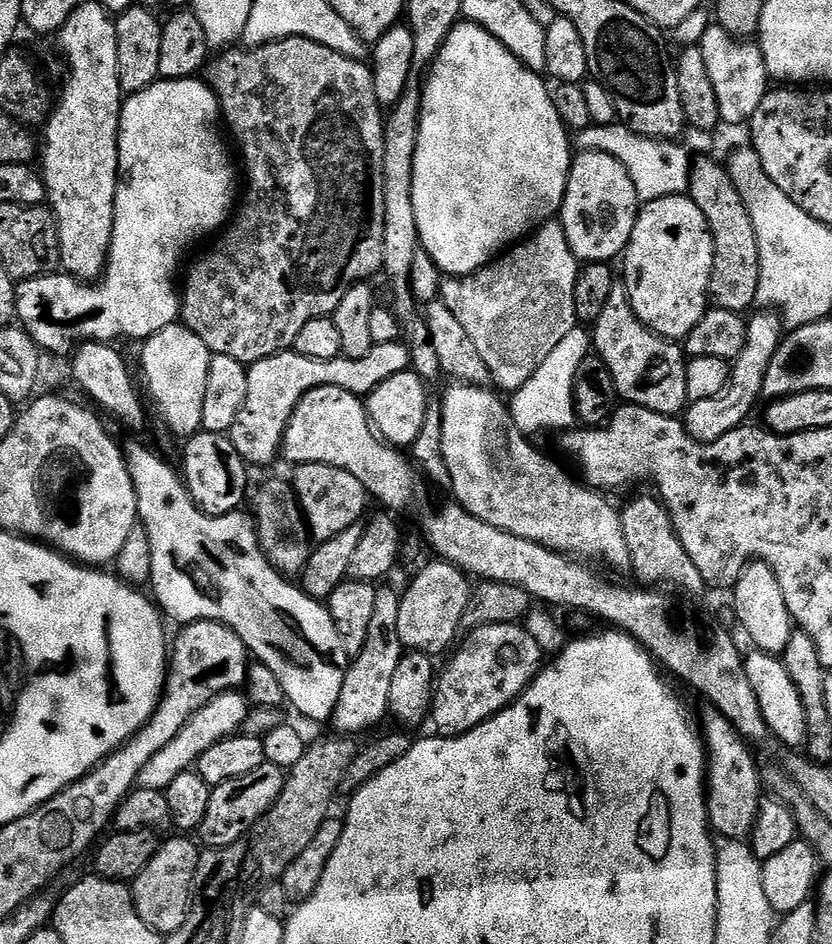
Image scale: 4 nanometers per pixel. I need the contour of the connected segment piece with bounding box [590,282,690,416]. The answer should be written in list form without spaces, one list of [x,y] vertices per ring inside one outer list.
[[[623,283],[613,284],[610,298],[602,314],[591,325],[590,335],[595,355],[606,362],[606,370],[614,378],[616,395],[621,401],[654,410],[663,416],[676,416],[687,409],[690,401],[686,394],[686,353],[679,343],[665,340],[651,332],[637,318]]]

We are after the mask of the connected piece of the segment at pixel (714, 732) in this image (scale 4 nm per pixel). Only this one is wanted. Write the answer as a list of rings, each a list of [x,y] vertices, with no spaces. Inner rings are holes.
[[[705,707],[702,739],[706,745],[706,803],[708,823],[717,837],[747,841],[752,835],[762,803],[762,768],[752,757],[749,741],[722,714],[722,710]]]

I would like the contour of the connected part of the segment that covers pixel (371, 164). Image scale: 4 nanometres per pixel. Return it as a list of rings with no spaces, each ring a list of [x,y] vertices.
[[[291,36],[291,37],[290,37],[290,38],[286,38],[286,39],[285,39],[285,40],[272,40],[272,41],[271,41],[271,42],[270,42],[270,43],[269,43],[269,44],[264,44],[264,45],[262,45],[262,46],[261,46],[261,48],[248,48],[248,49],[247,49],[247,50],[243,50],[243,51],[244,51],[244,52],[234,52],[234,51],[236,51],[236,50],[224,50],[224,51],[221,51],[221,52],[220,52],[220,53],[219,53],[219,55],[217,55],[217,56],[220,56],[220,57],[218,57],[218,58],[217,58],[217,60],[216,60],[216,57],[215,57],[215,59],[213,59],[213,60],[212,60],[212,61],[211,61],[211,63],[209,63],[209,64],[208,64],[208,65],[207,65],[207,68],[206,68],[206,83],[207,83],[207,84],[208,84],[208,85],[210,85],[210,86],[211,86],[211,87],[212,87],[212,92],[213,92],[213,93],[214,93],[214,94],[215,94],[215,96],[216,96],[216,97],[217,97],[217,98],[218,98],[218,102],[219,102],[219,103],[220,103],[220,114],[221,114],[221,117],[222,117],[222,120],[223,120],[223,123],[224,123],[224,124],[225,124],[225,125],[226,125],[226,128],[227,128],[227,131],[228,131],[228,132],[229,132],[229,133],[230,133],[230,136],[231,136],[231,132],[230,132],[230,131],[232,131],[232,136],[233,136],[233,138],[234,138],[234,139],[236,139],[236,144],[237,144],[237,146],[238,146],[238,147],[240,147],[240,156],[241,156],[241,158],[242,158],[242,159],[244,159],[244,168],[245,168],[245,170],[246,170],[246,171],[248,171],[248,201],[246,201],[246,202],[245,202],[245,204],[244,204],[244,205],[242,205],[242,206],[241,206],[241,208],[240,208],[240,205],[239,205],[239,208],[238,208],[238,211],[237,211],[237,212],[236,212],[236,213],[235,213],[235,216],[234,216],[234,219],[233,219],[233,220],[232,220],[232,221],[231,221],[231,223],[229,223],[229,224],[228,224],[228,225],[227,225],[227,227],[225,227],[225,228],[224,228],[224,229],[223,229],[223,232],[222,232],[222,235],[221,235],[221,236],[220,236],[220,237],[219,237],[219,239],[217,239],[217,240],[216,240],[216,241],[215,241],[215,243],[216,243],[216,242],[217,242],[217,244],[216,244],[216,245],[214,245],[214,246],[213,246],[213,248],[212,248],[212,249],[210,249],[210,250],[209,250],[209,252],[208,252],[208,253],[206,253],[206,254],[205,254],[205,256],[204,256],[204,257],[202,257],[202,258],[201,258],[201,260],[200,260],[200,261],[198,261],[198,262],[197,262],[197,264],[196,264],[196,265],[194,265],[194,266],[193,266],[193,268],[192,268],[192,269],[190,269],[190,270],[189,270],[189,272],[188,272],[188,281],[186,281],[186,282],[185,282],[185,284],[182,284],[182,295],[181,295],[181,298],[180,298],[180,314],[179,314],[179,319],[180,319],[180,320],[181,320],[181,321],[182,321],[182,323],[184,323],[184,325],[185,325],[185,326],[186,326],[186,327],[188,327],[188,328],[189,328],[189,329],[190,329],[190,330],[191,330],[191,331],[192,331],[192,332],[193,332],[193,333],[194,333],[194,334],[198,334],[198,338],[202,338],[202,342],[206,342],[206,346],[207,346],[207,347],[208,347],[208,349],[209,349],[209,350],[211,350],[211,351],[212,351],[212,352],[213,352],[213,353],[214,353],[214,354],[215,354],[215,355],[217,355],[217,356],[225,356],[225,357],[226,357],[226,358],[234,358],[234,359],[235,359],[235,360],[237,360],[237,361],[238,361],[238,362],[242,362],[242,363],[243,363],[243,364],[244,364],[244,365],[245,365],[245,366],[247,366],[247,365],[249,365],[249,364],[253,364],[253,363],[254,363],[254,362],[262,362],[262,358],[270,358],[270,357],[271,357],[271,356],[273,356],[273,355],[274,355],[274,354],[278,354],[278,353],[279,353],[279,352],[286,352],[286,351],[289,351],[289,349],[291,349],[291,348],[292,348],[292,347],[293,347],[293,345],[295,345],[295,342],[296,342],[296,339],[297,339],[297,338],[298,338],[298,334],[299,334],[299,332],[300,332],[300,331],[302,331],[302,326],[306,326],[306,322],[314,322],[314,321],[315,321],[315,320],[317,320],[317,318],[318,318],[318,317],[319,317],[319,316],[327,316],[327,317],[331,317],[331,315],[332,315],[332,311],[333,311],[333,310],[334,310],[334,309],[335,309],[335,308],[336,308],[336,307],[337,307],[337,306],[338,306],[338,302],[342,302],[342,298],[343,298],[343,297],[344,297],[344,295],[345,295],[345,294],[346,294],[346,290],[350,290],[350,286],[351,286],[351,285],[352,285],[352,284],[359,284],[359,283],[361,283],[361,282],[368,282],[368,281],[371,281],[371,280],[372,280],[372,279],[373,279],[373,278],[372,278],[372,277],[371,277],[371,276],[372,276],[372,275],[374,275],[374,274],[375,274],[375,272],[377,272],[377,273],[379,273],[379,272],[380,272],[380,271],[381,271],[381,269],[383,269],[383,267],[384,267],[384,263],[383,263],[383,262],[382,262],[382,226],[383,226],[383,225],[384,225],[384,223],[385,223],[385,222],[386,222],[386,201],[384,201],[384,198],[383,198],[383,195],[382,195],[382,182],[383,182],[383,181],[384,181],[384,179],[383,179],[383,178],[382,178],[382,150],[383,150],[383,149],[384,149],[384,117],[385,117],[385,115],[386,115],[386,112],[385,112],[385,109],[384,109],[384,108],[383,108],[383,107],[382,107],[382,105],[380,105],[380,103],[379,103],[379,102],[378,102],[378,98],[377,98],[377,97],[376,97],[376,95],[375,95],[375,94],[374,94],[374,78],[373,78],[373,77],[372,77],[372,70],[371,70],[371,67],[369,67],[369,65],[368,65],[368,64],[367,64],[367,63],[365,63],[365,61],[364,61],[364,60],[355,60],[355,59],[354,59],[354,58],[350,58],[350,57],[349,57],[349,56],[347,56],[347,55],[346,55],[346,54],[338,54],[338,50],[330,50],[330,46],[322,46],[322,45],[321,45],[321,44],[319,44],[319,43],[318,43],[318,42],[314,42],[314,41],[313,41],[313,40],[311,40],[311,39],[310,39],[310,38],[302,38],[302,37],[301,37],[301,36]]]

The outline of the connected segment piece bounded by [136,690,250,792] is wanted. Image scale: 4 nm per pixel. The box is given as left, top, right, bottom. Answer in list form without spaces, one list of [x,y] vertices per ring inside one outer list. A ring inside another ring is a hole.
[[[240,690],[223,692],[218,698],[206,702],[206,706],[202,706],[202,710],[198,710],[198,714],[194,714],[190,722],[182,726],[182,730],[178,730],[178,736],[162,746],[162,750],[158,750],[158,754],[154,754],[154,758],[142,766],[136,779],[137,785],[146,790],[163,792],[170,786],[170,782],[174,782],[174,778],[178,778],[178,774],[189,771],[197,758],[206,754],[210,746],[214,746],[214,742],[222,742],[228,736],[237,735],[248,721],[249,711],[247,695]]]

